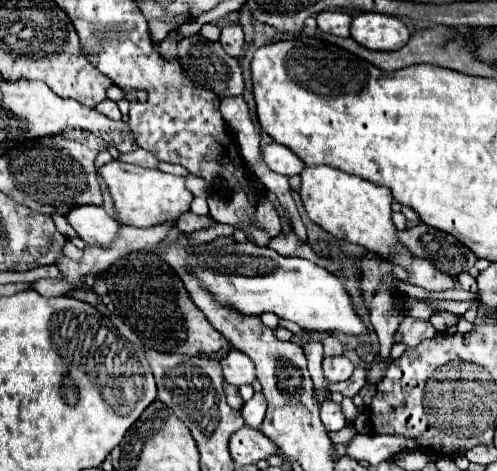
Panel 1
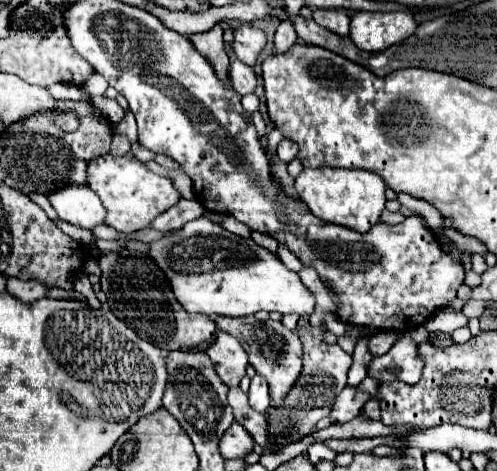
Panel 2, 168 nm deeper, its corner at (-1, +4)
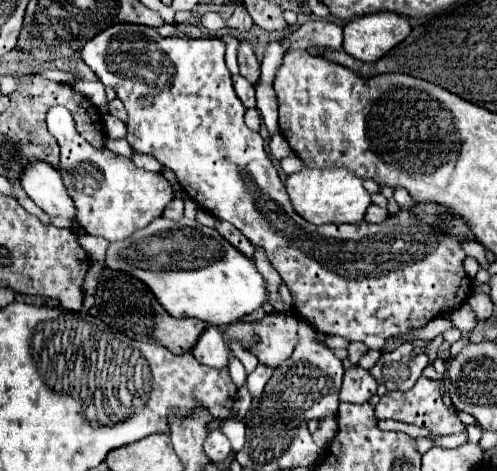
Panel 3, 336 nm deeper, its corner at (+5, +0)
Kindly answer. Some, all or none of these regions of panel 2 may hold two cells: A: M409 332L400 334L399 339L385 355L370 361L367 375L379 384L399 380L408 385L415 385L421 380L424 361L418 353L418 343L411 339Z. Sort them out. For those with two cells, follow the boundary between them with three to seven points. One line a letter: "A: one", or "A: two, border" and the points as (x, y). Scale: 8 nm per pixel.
A: one

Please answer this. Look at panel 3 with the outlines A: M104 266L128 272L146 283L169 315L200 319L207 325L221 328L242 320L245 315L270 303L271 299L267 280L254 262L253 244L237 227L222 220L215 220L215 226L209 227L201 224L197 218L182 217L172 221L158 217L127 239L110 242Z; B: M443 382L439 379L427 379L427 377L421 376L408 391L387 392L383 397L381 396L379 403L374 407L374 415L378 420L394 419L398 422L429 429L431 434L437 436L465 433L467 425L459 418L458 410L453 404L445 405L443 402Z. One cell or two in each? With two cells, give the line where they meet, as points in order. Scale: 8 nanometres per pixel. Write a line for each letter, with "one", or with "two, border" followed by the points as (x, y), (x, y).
A: two, border (213, 228), (233, 246), (253, 258)
B: one

